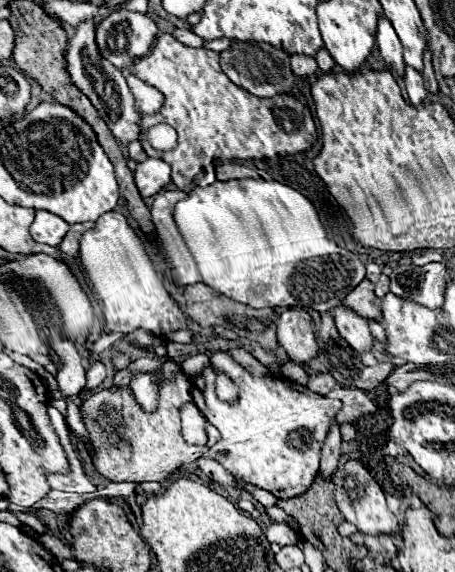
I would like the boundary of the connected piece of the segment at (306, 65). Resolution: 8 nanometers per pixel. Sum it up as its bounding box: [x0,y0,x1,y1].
[291,54,319,78]

